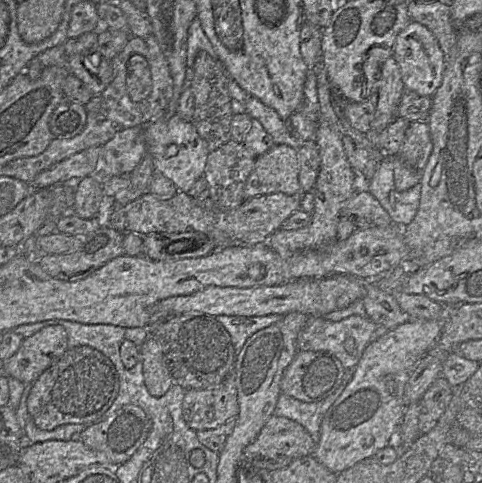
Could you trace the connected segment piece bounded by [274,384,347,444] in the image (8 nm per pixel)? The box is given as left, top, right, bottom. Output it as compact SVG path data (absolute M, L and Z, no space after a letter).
M340 384L337 390L326 399L307 403L281 393L274 409L274 416L286 417L302 425L317 444L320 437L321 421L327 410L343 393L347 384Z

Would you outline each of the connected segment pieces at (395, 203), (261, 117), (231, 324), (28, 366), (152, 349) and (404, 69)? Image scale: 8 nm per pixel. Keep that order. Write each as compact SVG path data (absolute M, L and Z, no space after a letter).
M385 154L368 185L368 191L399 227L407 226L415 218L420 205L421 190L422 185L419 182L406 191L397 191L392 158Z
M233 79L229 82L229 93L232 99L245 107L252 119L262 124L275 145L285 144L299 149L306 141L314 139L317 121L301 108L285 120L275 110L242 89Z
M269 314L253 317L234 315L219 315L214 317L228 331L237 354L252 334L278 322L283 316L280 314Z
M61 325L48 326L25 338L14 356L2 364L2 373L24 384L34 383L67 350L68 336Z
M153 337L139 347L143 363L144 384L154 397L163 396L173 384L160 344Z
M410 21L396 37L393 57L400 68L402 81L406 89L424 97L434 95L442 83L444 53L437 39L427 27L416 21Z

